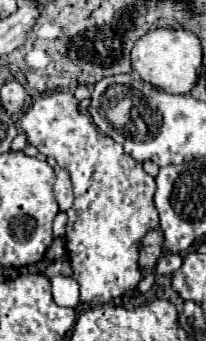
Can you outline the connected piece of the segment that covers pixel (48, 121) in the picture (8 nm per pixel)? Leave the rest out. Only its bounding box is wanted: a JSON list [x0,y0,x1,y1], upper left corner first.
[21,91,157,305]

